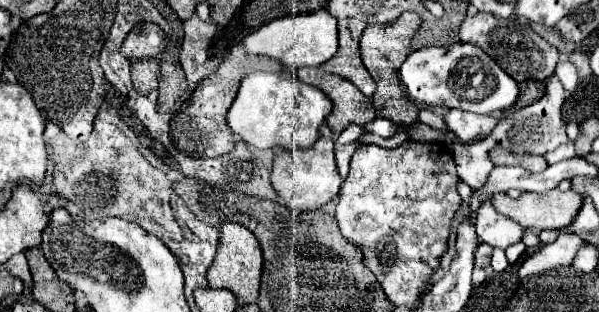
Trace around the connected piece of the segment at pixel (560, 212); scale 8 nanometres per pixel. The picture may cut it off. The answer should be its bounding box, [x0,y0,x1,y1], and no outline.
[492,189,582,233]

